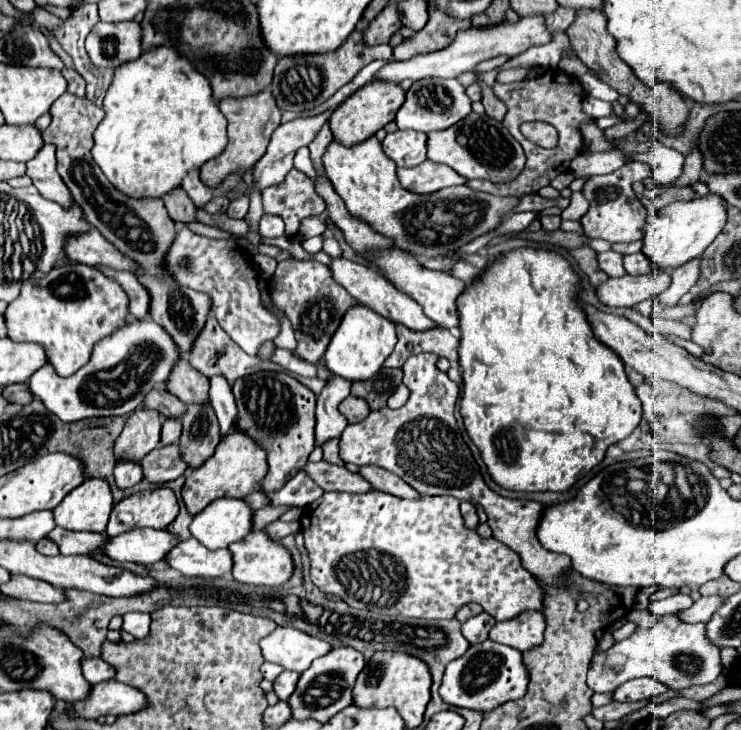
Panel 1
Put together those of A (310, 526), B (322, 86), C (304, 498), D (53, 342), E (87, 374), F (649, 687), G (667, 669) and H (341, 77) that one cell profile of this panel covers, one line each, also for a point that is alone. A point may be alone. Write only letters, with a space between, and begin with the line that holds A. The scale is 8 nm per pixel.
A
B H
C
D
E
F
G

